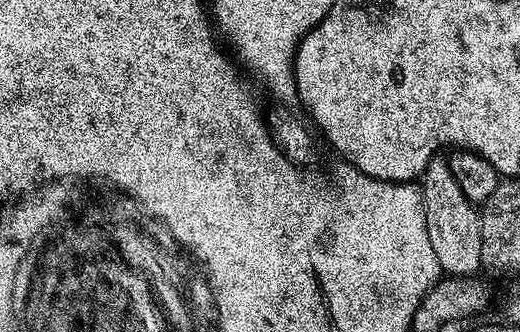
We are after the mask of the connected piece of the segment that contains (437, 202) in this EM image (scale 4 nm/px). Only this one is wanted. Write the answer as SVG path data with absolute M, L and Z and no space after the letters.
M432 160L421 176L423 203L427 213L429 240L437 252L440 271L447 276L475 276L483 266L481 256L481 220L476 203L461 192L461 184L453 180L450 161Z

